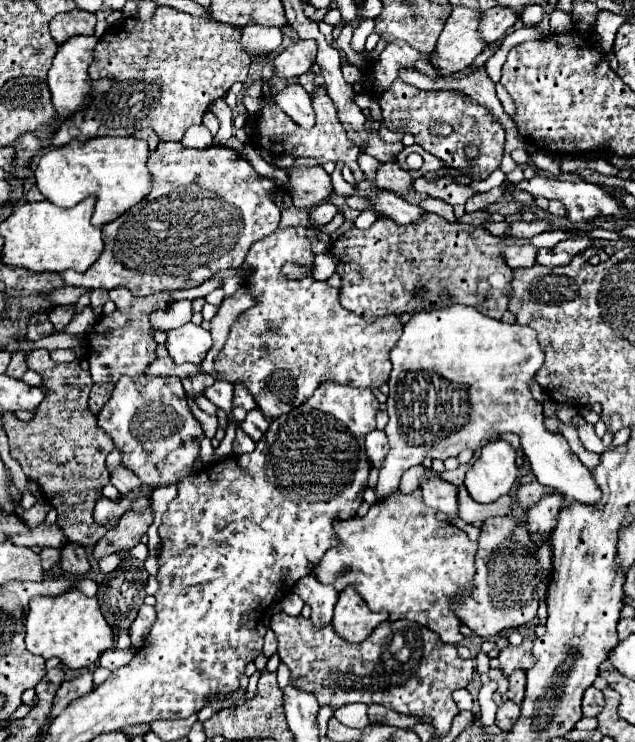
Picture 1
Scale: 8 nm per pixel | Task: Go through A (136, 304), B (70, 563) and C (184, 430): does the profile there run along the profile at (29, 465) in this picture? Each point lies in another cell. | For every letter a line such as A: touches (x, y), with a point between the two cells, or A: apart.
A: touches (89, 394)
B: touches (80, 544)
C: touches (104, 431)

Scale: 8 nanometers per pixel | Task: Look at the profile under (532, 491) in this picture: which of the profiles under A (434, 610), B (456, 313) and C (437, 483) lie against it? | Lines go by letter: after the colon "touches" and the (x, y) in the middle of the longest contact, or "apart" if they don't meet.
A: apart
B: touches (542, 483)
C: apart

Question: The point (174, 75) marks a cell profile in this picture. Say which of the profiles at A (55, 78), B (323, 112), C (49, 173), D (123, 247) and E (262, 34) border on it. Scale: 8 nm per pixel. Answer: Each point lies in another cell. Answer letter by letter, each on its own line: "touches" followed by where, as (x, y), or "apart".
A: touches (90, 85)
B: apart
C: touches (91, 138)
D: touches (170, 140)
E: touches (240, 43)

